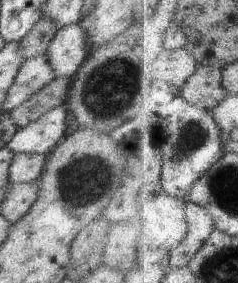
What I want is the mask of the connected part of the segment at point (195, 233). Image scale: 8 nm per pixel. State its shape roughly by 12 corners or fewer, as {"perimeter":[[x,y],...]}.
{"perimeter":[[189,201],[189,234],[171,250],[171,266],[190,266],[217,229],[204,206]]}

